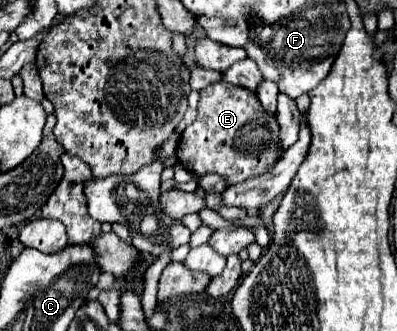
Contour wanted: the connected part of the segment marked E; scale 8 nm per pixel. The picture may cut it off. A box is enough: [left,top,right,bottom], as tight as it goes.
[176,82,284,184]

